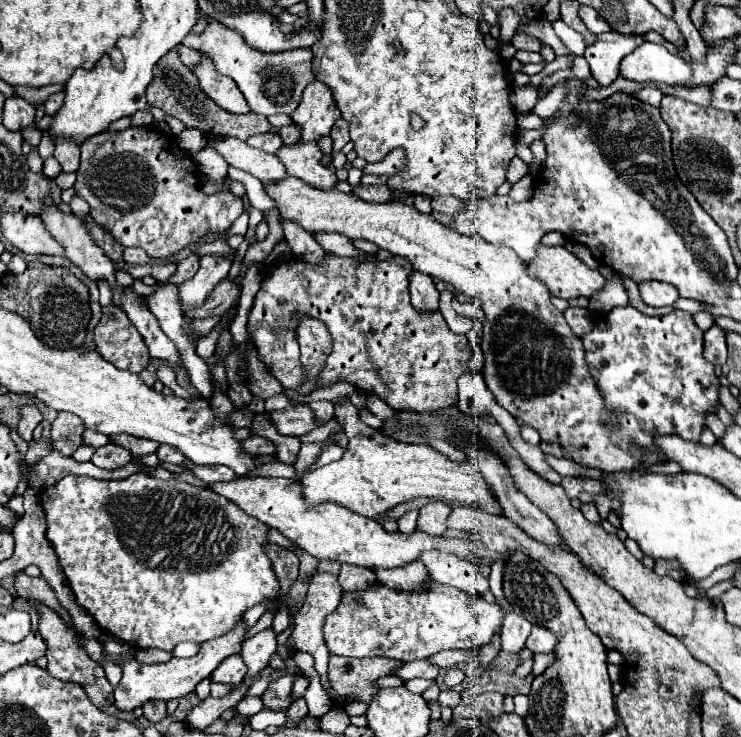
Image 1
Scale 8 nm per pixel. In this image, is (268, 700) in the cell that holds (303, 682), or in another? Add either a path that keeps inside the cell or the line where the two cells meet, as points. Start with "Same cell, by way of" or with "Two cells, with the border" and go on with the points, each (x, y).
Two cells, with the border (291, 701), (290, 698), (293, 688), (294, 676)

